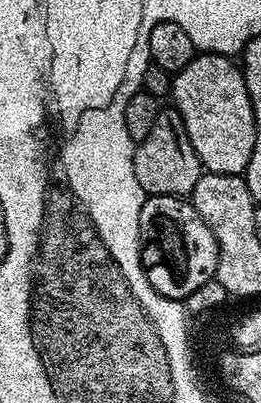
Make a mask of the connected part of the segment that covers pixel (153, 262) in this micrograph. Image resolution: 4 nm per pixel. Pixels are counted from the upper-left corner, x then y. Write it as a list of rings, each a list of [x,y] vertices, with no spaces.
[[[149,194],[145,197],[140,213],[140,263],[144,266],[144,275],[163,298],[183,300],[190,296],[190,292],[202,288],[202,284],[213,281],[219,255],[218,244],[210,228],[202,220],[202,216],[198,216],[187,197],[175,198],[161,194]]]

